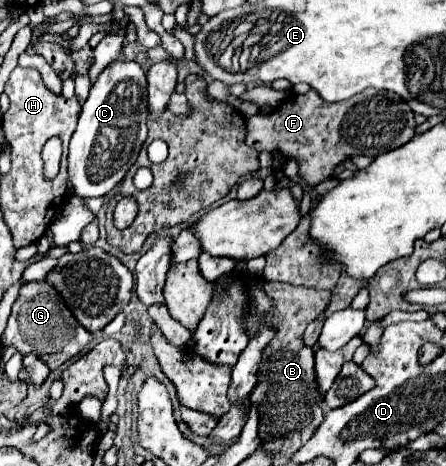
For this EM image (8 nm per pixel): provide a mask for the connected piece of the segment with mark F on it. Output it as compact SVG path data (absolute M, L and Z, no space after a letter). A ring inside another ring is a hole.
M309 89L305 95L287 97L273 113L253 115L245 119L245 143L257 151L281 151L299 161L299 173L305 183L317 185L331 177L335 165L351 155L377 157L385 151L401 147L415 135L415 119L411 107L391 91L365 89L363 93L343 101L327 103Z

